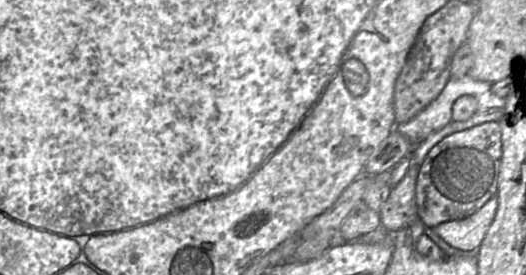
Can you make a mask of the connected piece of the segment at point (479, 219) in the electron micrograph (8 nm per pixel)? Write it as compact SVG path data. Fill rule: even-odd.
M493 196L469 217L444 222L433 229L447 244L456 249L461 251L477 250L494 220L497 208L498 199Z

